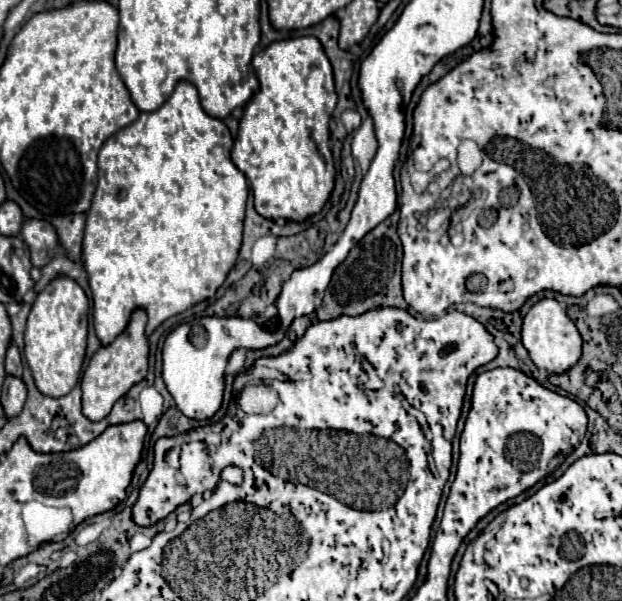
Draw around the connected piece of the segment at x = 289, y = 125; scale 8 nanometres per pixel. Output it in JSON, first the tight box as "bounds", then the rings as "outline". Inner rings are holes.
{"bounds":[232,35,338,221],"outline":[[[310,35],[270,43],[264,51],[254,55],[252,65],[260,81],[260,89],[250,97],[250,101],[244,107],[238,137],[232,147],[232,161],[250,183],[254,193],[254,207],[258,209],[258,213],[270,219],[284,217],[302,221],[318,213],[334,189],[336,169],[328,145],[330,141],[328,123],[336,107],[338,95],[334,89],[332,65],[320,41]]]}

